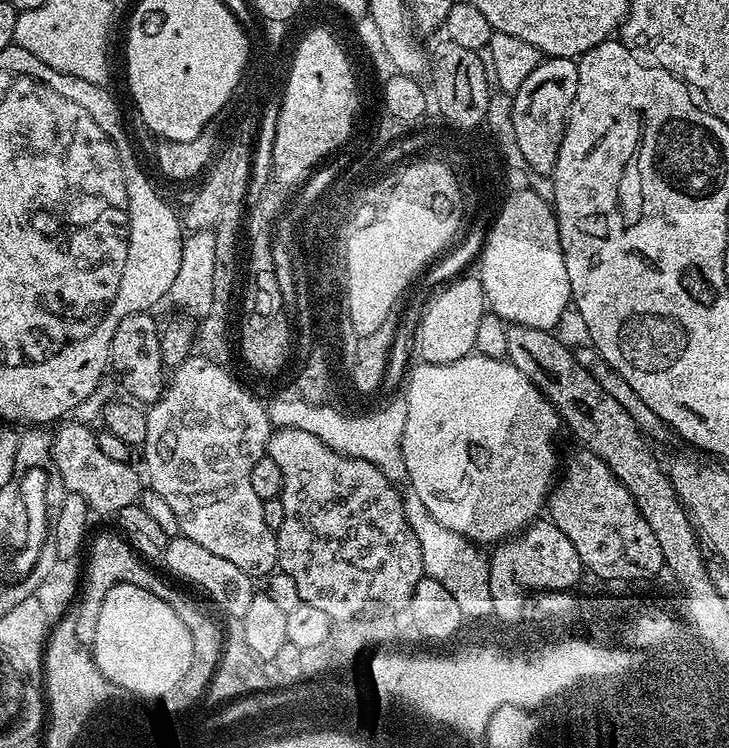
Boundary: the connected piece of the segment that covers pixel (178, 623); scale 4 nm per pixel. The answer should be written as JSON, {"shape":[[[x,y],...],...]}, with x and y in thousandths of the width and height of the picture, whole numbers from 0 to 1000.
{"shape":[[[163,781],[145,794],[140,816],[134,816],[134,832],[123,852],[125,877],[132,882],[134,896],[152,913],[173,918],[184,930],[224,933],[254,913],[263,897],[263,849],[255,842],[255,832],[222,799],[217,799],[207,786]]]}

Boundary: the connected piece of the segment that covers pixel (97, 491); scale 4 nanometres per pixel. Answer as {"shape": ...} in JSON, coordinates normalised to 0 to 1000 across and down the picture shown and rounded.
{"shape":[[[88,564],[78,572],[82,574],[70,579],[69,620],[77,631],[82,630],[82,642],[92,656],[112,660],[128,686],[163,687],[167,676],[191,670],[195,656],[193,632],[187,632],[180,619],[158,616],[144,608],[133,588],[133,579],[122,568]]]}

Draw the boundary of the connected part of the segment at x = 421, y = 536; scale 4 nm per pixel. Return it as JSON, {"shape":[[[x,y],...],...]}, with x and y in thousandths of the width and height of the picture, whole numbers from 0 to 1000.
{"shape":[[[564,655],[553,659],[557,698],[562,698],[562,709],[573,719],[573,730],[579,730],[579,757],[582,767],[595,773],[595,778],[606,778],[612,789],[628,805],[628,816],[643,830],[658,829],[663,824],[674,825],[675,801],[672,799],[672,767],[669,766],[669,743],[654,729],[641,722],[634,714],[623,714],[623,709],[612,709],[584,676],[579,676],[579,666]]]}

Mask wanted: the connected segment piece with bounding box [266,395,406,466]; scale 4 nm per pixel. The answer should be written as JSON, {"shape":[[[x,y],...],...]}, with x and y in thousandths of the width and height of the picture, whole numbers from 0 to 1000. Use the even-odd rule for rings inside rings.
{"shape":[[[381,528],[366,536],[368,557],[374,574],[407,572],[420,575],[420,580],[431,580],[431,586],[442,586],[453,602],[468,604],[480,612],[497,612],[513,623],[532,620],[535,615],[551,612],[551,575],[557,575],[557,543],[538,540],[538,545],[517,544],[519,555],[505,556],[505,561],[472,561],[472,556],[461,556],[461,551],[450,551],[450,545],[422,545],[422,540],[406,540],[406,535],[387,535]]]}

